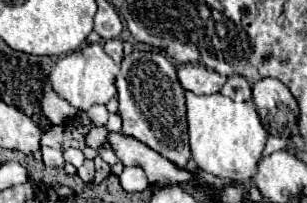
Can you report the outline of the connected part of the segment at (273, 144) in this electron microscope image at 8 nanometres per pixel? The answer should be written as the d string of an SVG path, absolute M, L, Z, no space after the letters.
M269 136L266 141L265 149L263 150L263 157L275 151L282 150L287 143L287 138L277 136Z

